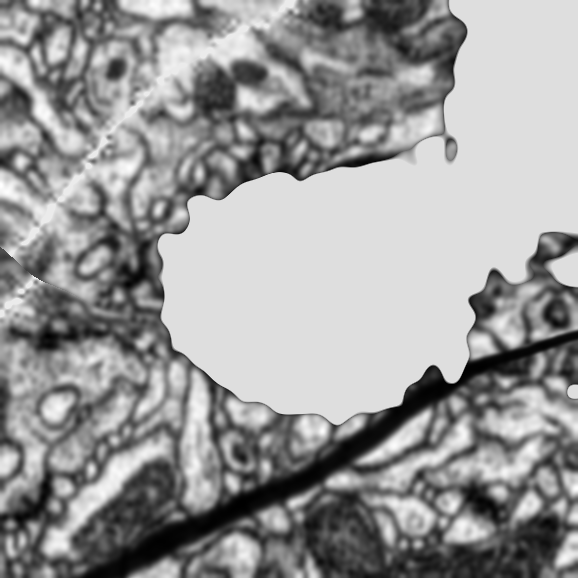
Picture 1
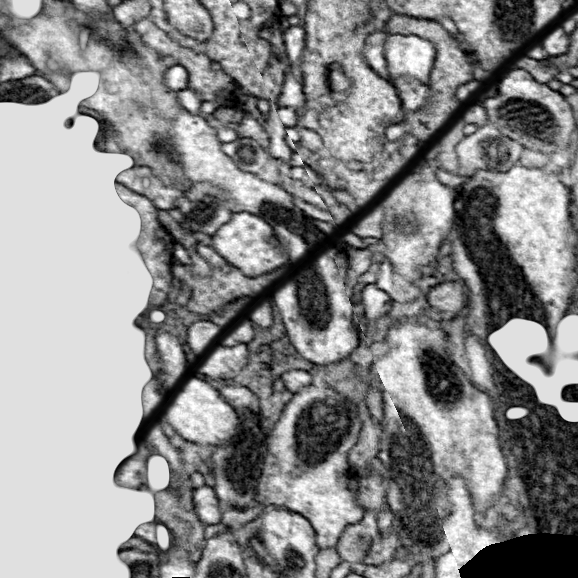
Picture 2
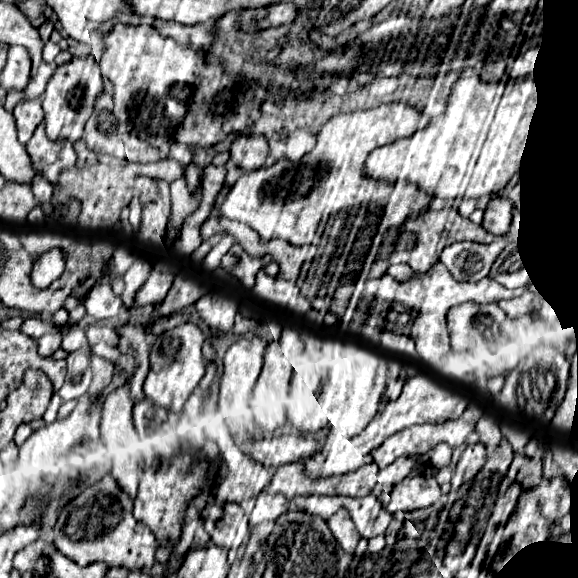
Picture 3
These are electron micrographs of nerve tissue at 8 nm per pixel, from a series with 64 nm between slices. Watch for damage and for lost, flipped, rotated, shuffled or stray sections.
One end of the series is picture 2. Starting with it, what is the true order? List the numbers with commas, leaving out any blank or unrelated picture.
2, 3, 1

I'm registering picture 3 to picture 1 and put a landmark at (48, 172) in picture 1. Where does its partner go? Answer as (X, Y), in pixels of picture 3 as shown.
(4, 208)

